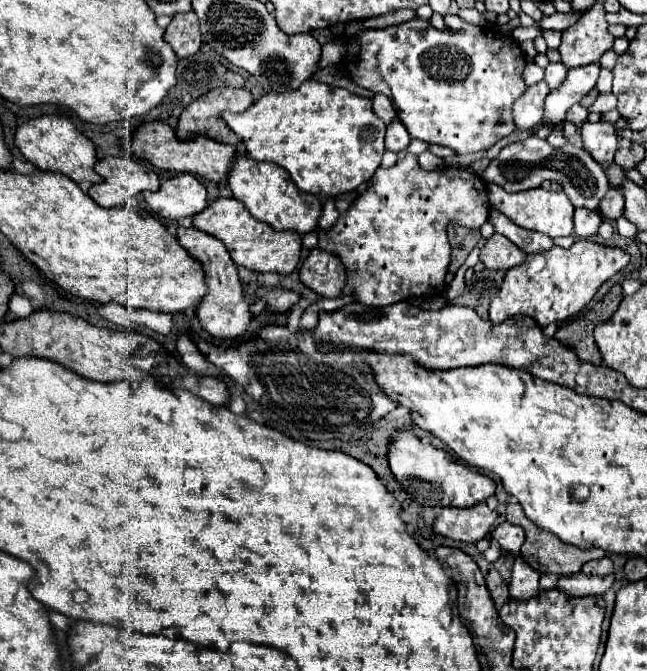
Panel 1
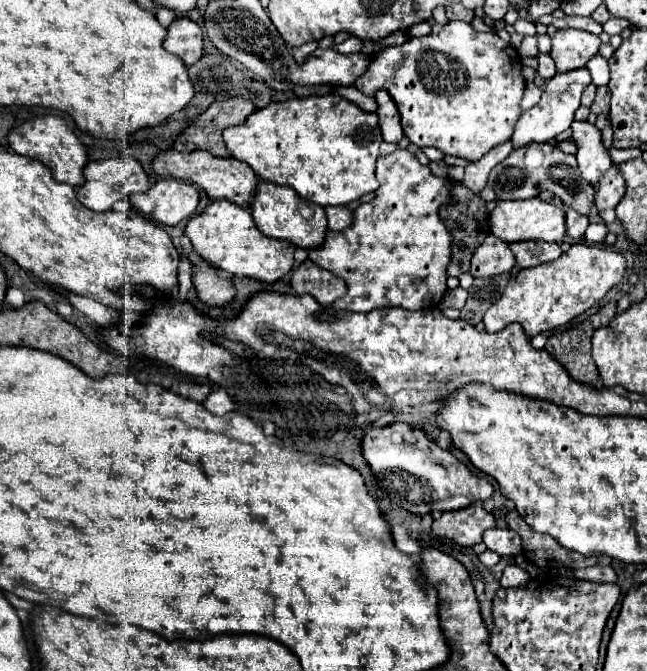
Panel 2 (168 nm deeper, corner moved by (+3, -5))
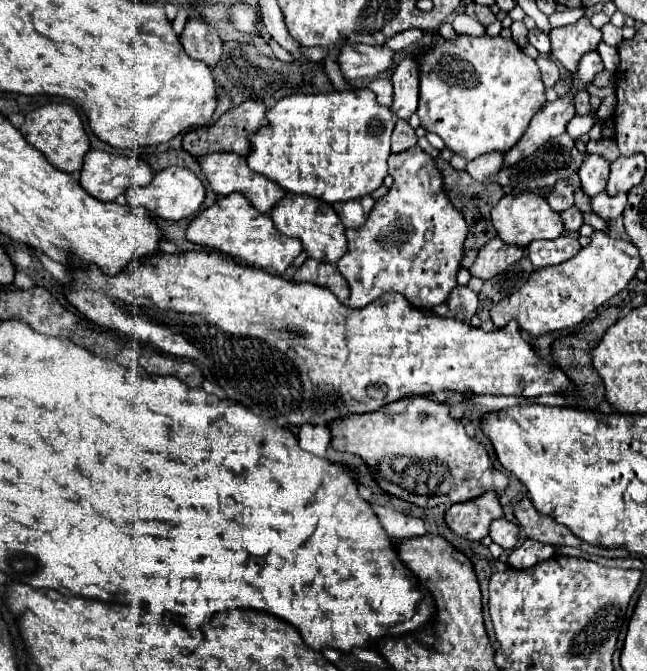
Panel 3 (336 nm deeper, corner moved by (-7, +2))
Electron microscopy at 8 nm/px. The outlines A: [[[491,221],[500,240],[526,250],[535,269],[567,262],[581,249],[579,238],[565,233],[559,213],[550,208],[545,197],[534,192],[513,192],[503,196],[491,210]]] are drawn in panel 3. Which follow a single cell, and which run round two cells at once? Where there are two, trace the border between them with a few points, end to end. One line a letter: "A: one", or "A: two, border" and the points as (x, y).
A: two, border (564, 233), (552, 239), (536, 239), (526, 249)

